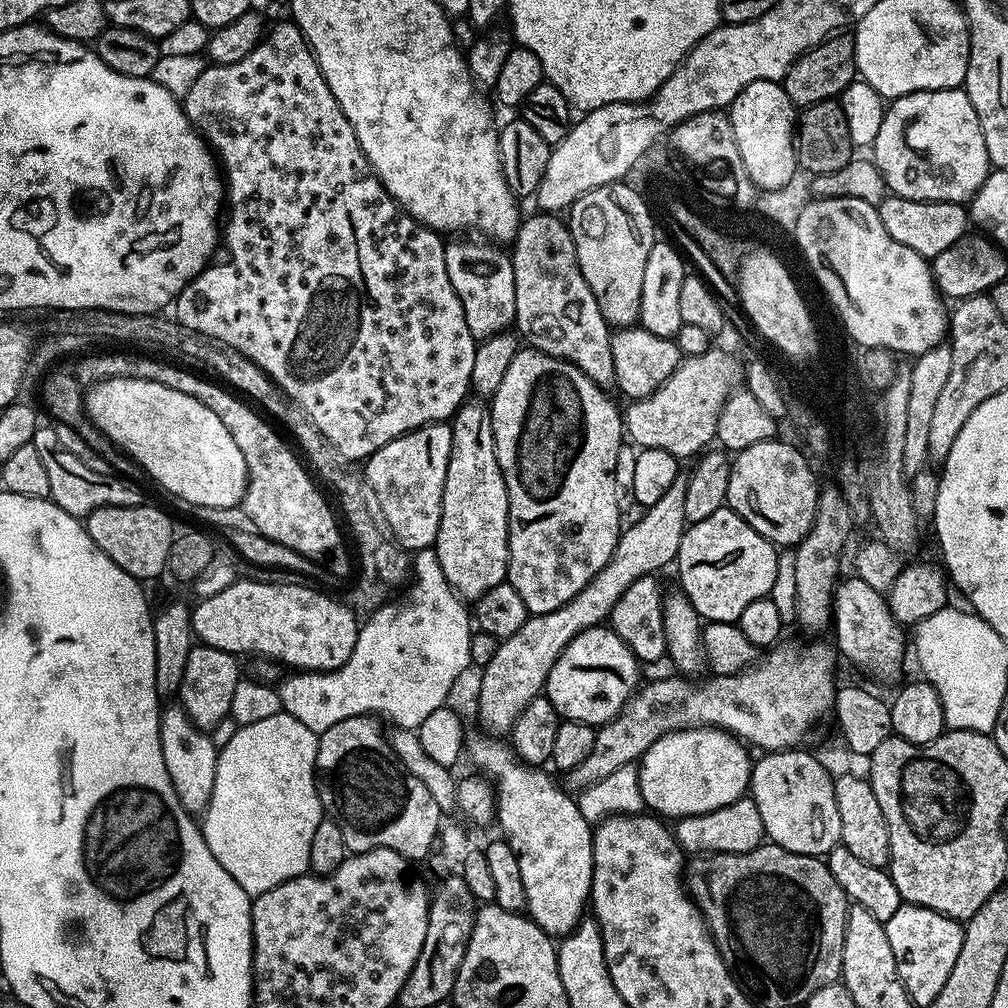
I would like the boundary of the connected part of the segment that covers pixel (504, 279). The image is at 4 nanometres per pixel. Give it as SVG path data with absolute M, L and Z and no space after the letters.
M468 238L449 239L444 245L444 253L446 274L450 278L450 286L454 286L454 294L458 294L458 302L462 302L466 326L470 326L470 334L477 338L507 332L513 327L516 318L512 257L495 243L485 242L480 238L464 239Z

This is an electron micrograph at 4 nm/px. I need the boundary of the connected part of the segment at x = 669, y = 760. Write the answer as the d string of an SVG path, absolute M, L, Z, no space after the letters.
M705 726L668 732L650 745L638 761L645 805L661 817L683 818L713 812L745 799L754 763L747 750L737 737L722 728Z

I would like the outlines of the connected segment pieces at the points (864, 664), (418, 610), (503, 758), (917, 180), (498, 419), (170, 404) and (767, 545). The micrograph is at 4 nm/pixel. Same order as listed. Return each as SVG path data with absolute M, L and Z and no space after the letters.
M852 576L849 580L841 579L839 583L836 585L835 591L832 593L832 618L830 621L830 632L833 632L836 635L836 640L834 639L834 648L837 653L841 657L844 656L849 660L850 663L853 664L856 668L861 668L862 671L865 672L868 676L873 676L876 680L896 680L900 676L900 671L904 668L904 632L905 629L901 627L901 625L897 624L895 618L890 614L890 610L888 609L887 601L885 597L880 593L878 589L874 586L870 586L867 582L867 579L861 578L859 580L858 577Z
M435 547L419 549L412 560L410 587L399 598L381 604L365 619L368 620L365 624L363 621L359 625L354 650L341 668L334 672L300 670L295 674L288 674L292 676L285 675L279 681L281 709L298 718L302 726L317 734L330 730L334 722L342 722L355 716L374 716L385 721L388 719L396 728L419 730L429 714L434 714L434 710L449 703L448 695L451 694L456 679L472 664L470 642L474 624L470 619L469 609L467 612L464 607L465 601L446 582L446 574L442 574Z
M479 734L480 736L476 736L467 741L466 744L466 752L467 755L472 755L472 760L477 764L479 771L483 773L485 777L489 781L494 782L494 791L496 793L496 815L495 819L500 820L500 828L502 831L503 839L509 841L512 845L513 851L516 852L516 857L518 858L518 866L520 867L520 873L522 874L522 882L524 883L524 889L526 890L526 898L528 899L528 903L526 905L527 915L531 918L532 921L538 927L540 927L544 932L548 933L549 937L556 938L561 934L568 934L573 931L581 923L582 917L586 912L586 905L590 900L590 893L592 891L592 834L593 829L590 827L590 823L586 818L582 816L579 812L579 806L577 801L573 799L571 796L568 797L569 793L565 791L563 787L556 788L556 784L551 780L550 777L544 773L545 769L540 766L533 766L530 764L525 764L523 760L520 759L519 756L516 755L515 752L512 751L511 747L507 743L501 742L499 739L493 738L488 734Z
M963 87L895 97L885 107L882 127L878 130L878 138L874 138L870 156L882 174L887 191L911 200L964 204L972 200L990 171L982 126L978 126L978 114L974 114L974 106L970 106L970 98Z
M528 346L516 353L514 362L502 374L502 386L490 398L490 411L492 413L492 425L494 426L494 446L498 454L498 466L504 475L506 490L508 491L508 575L507 583L518 590L518 598L526 606L531 615L550 614L550 610L558 610L558 606L566 606L594 574L610 562L614 554L616 544L620 540L622 523L620 524L620 500L616 497L616 463L620 460L620 443L625 443L626 433L621 409L616 409L614 401L608 397L609 393L599 384L586 375L578 366L574 366L569 360L559 360L545 352L538 352Z
M110 378L93 384L86 392L89 419L109 439L152 475L172 498L232 510L241 503L248 488L248 471L238 442L222 426L222 418L202 406L198 398L182 394L180 388L162 386L138 378Z
M725 506L714 510L710 518L702 518L702 522L688 524L685 527L682 546L678 550L674 564L675 567L680 567L679 587L684 595L690 598L694 610L698 610L700 617L708 622L731 624L739 621L742 610L746 610L750 602L763 600L771 593L776 577L777 559L777 545L757 534L734 509Z

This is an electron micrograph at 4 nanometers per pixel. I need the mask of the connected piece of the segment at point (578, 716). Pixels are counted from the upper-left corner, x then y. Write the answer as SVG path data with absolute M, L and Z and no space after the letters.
M611 627L587 628L569 642L558 662L554 662L546 685L548 701L565 720L593 726L606 724L622 711L641 683L639 667L635 654Z

